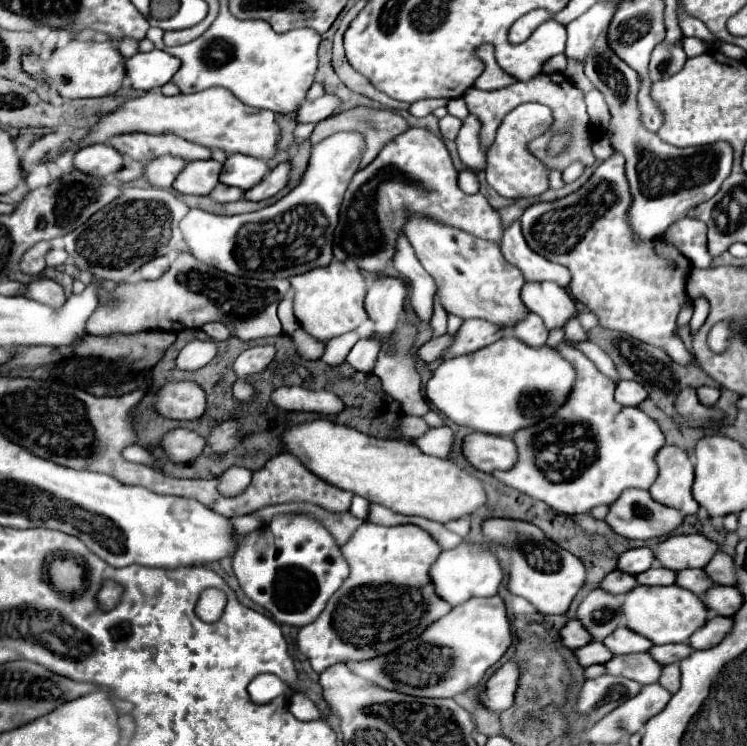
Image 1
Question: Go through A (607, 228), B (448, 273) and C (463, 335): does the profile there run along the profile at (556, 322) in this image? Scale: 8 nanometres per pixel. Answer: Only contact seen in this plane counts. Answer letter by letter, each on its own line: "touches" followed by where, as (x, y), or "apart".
A: touches (571, 295)
B: touches (522, 299)
C: apart

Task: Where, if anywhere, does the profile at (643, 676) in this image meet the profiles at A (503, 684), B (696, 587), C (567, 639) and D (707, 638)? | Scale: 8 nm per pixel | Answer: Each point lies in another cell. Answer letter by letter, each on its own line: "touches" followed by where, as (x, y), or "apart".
A: apart
B: apart
C: apart
D: apart

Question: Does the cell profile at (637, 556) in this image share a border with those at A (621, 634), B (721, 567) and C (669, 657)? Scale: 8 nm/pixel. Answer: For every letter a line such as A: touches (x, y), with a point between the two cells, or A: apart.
A: apart
B: apart
C: apart

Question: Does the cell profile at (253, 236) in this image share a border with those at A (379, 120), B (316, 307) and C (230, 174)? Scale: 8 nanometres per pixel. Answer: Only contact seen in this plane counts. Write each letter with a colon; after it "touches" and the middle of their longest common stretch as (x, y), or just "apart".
A: touches (333, 134)
B: touches (310, 270)
C: apart

